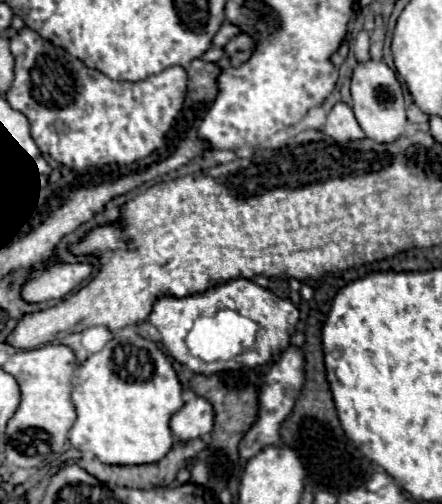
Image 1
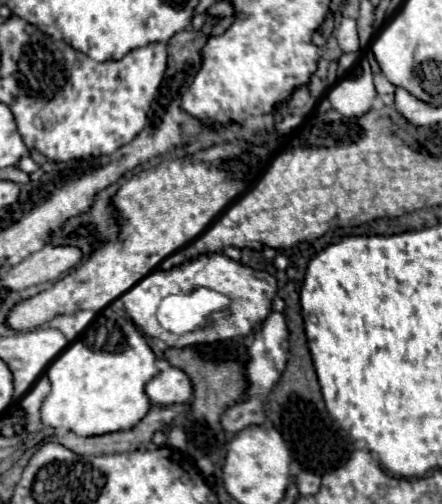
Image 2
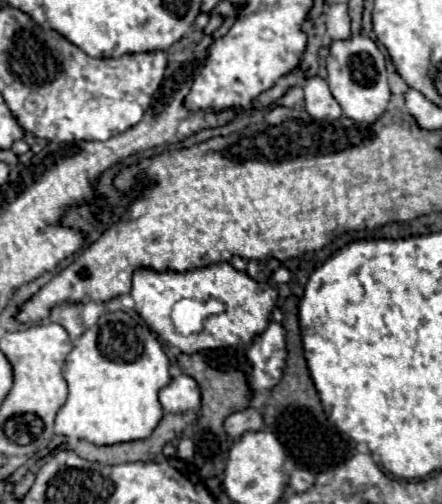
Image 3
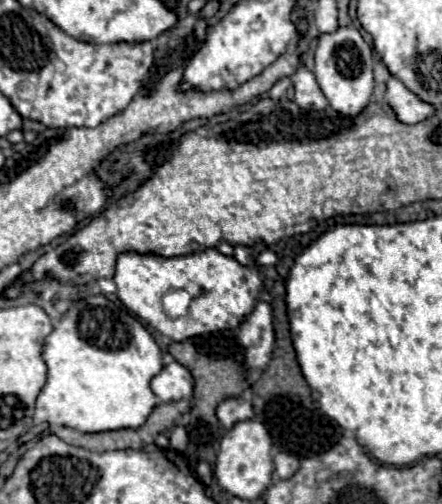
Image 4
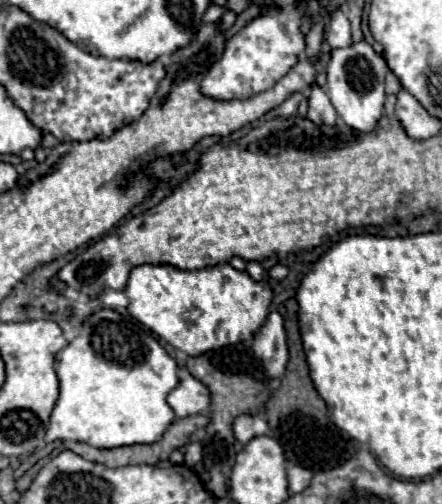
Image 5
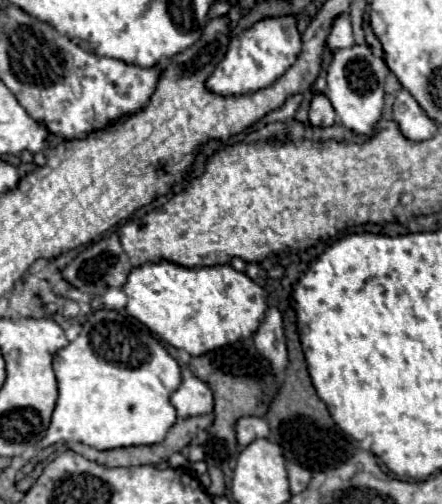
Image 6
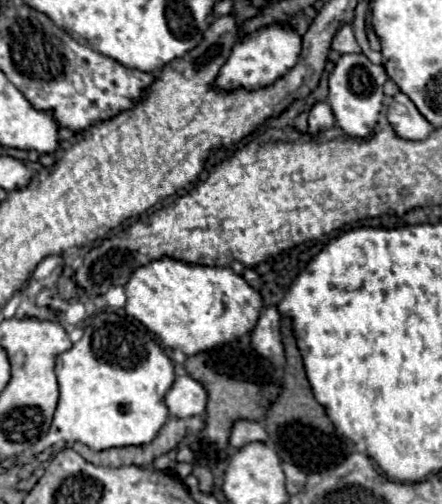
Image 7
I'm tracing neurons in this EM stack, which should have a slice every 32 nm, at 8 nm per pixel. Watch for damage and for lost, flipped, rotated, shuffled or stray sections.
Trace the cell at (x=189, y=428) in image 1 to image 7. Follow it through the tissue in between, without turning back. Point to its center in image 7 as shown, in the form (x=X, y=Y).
(x=187, y=399)

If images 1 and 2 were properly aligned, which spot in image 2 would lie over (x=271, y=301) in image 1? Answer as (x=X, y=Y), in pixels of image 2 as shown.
(x=246, y=272)

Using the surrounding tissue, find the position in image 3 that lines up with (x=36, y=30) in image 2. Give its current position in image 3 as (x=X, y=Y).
(x=27, y=22)

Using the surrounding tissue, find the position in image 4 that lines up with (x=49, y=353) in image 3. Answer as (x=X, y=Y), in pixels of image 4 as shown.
(x=26, y=335)

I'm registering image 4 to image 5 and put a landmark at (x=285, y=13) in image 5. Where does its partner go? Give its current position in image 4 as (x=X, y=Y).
(x=273, y=0)

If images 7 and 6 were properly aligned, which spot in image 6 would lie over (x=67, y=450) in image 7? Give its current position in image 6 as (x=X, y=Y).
(x=69, y=452)

